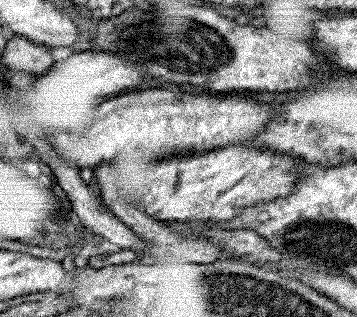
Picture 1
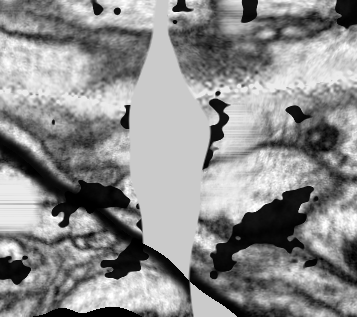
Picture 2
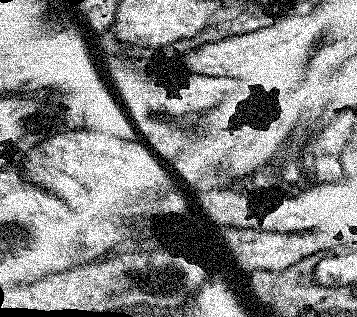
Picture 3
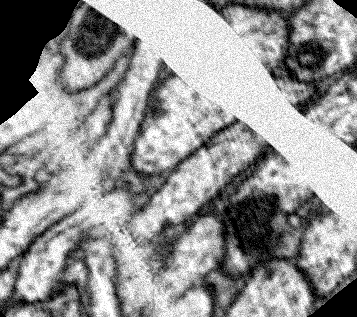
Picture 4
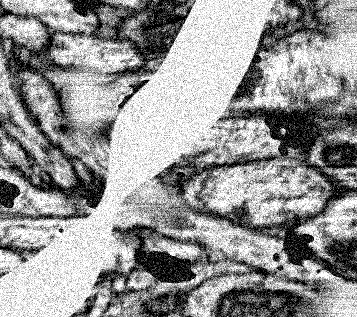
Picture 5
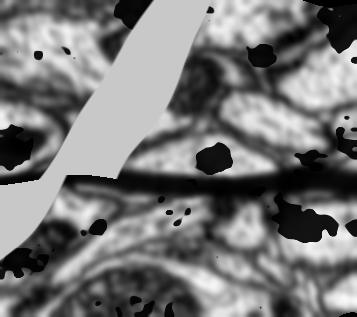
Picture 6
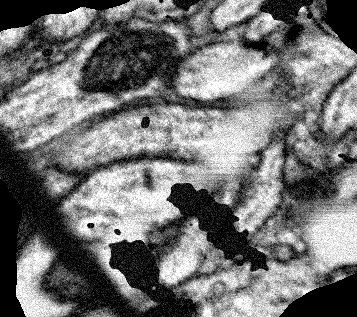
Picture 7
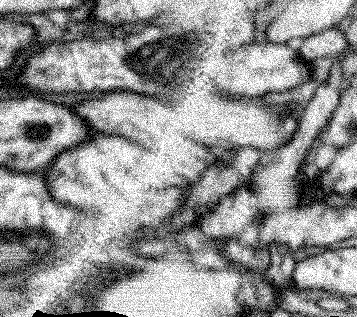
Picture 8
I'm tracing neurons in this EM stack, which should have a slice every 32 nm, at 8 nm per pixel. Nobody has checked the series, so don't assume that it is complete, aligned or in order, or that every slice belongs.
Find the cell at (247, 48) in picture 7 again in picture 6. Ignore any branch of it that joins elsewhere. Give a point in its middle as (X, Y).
(267, 121)

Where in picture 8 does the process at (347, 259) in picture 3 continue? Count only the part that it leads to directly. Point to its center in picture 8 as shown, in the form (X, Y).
(352, 271)

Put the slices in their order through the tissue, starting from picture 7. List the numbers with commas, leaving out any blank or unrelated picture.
7, 1, 8, 6, 5, 4, 2, 3

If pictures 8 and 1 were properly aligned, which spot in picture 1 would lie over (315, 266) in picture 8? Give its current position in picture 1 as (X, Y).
(37, 269)

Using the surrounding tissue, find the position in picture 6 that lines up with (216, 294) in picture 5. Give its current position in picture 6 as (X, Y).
(192, 281)

